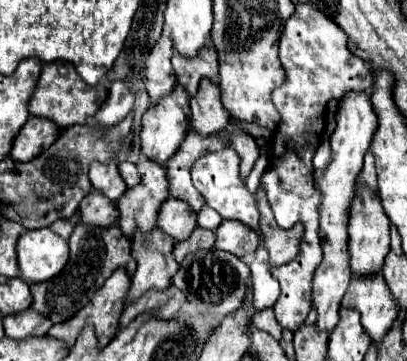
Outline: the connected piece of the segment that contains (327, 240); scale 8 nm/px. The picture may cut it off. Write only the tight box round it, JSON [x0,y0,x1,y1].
[313,92,377,332]

